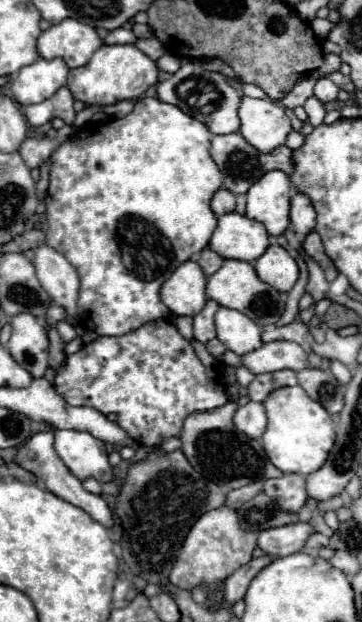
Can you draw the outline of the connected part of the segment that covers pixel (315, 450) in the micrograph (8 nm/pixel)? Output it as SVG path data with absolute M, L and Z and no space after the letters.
M299 385L277 389L263 401L263 405L269 423L261 437L261 443L269 461L283 473L309 475L317 471L325 463L335 443L331 415L321 407L321 403L309 399Z

